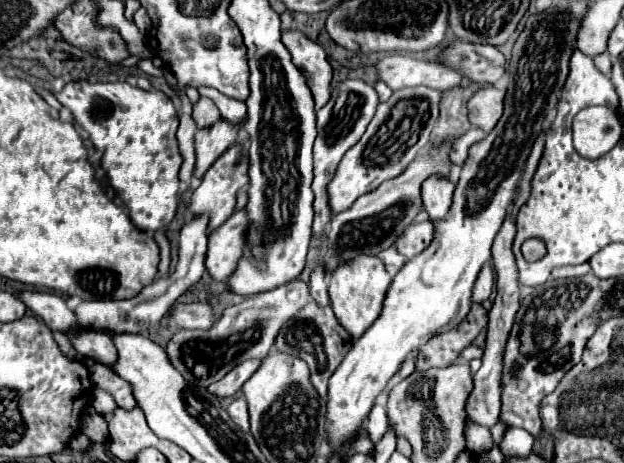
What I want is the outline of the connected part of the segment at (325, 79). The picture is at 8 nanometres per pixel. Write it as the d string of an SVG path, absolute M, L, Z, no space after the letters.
M297 30L283 32L283 44L291 52L293 64L307 78L307 84L314 98L314 108L316 111L319 110L329 100L331 78L333 78L333 70L325 50L319 44L307 40L307 36Z

